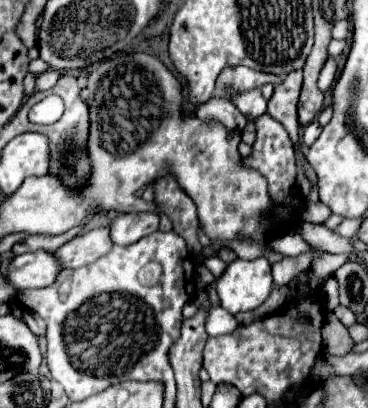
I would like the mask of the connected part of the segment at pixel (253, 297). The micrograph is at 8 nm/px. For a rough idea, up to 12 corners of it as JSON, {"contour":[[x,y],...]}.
{"contour":[[266,258],[234,260],[214,282],[230,314],[264,304],[272,292]]}

